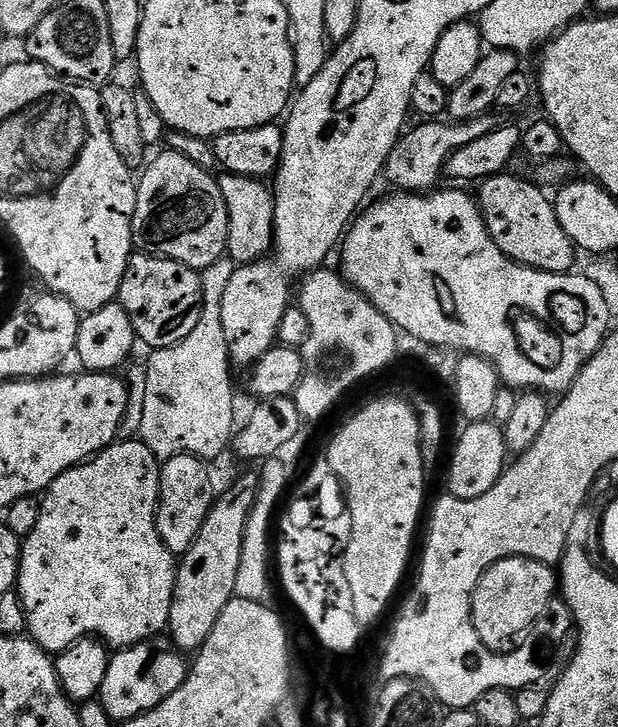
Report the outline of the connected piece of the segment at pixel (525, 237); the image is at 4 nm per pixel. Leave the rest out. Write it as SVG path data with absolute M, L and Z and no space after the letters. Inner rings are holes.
M501 174L479 181L480 213L488 227L490 238L502 254L515 264L524 264L539 272L568 274L573 271L578 249L558 222L556 205L539 183L531 184L520 176ZM544 191L544 192L543 192Z

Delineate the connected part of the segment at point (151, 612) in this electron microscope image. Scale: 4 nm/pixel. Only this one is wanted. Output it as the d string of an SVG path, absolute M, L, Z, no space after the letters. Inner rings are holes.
M139 438L133 440L121 439L104 451L93 456L91 460L72 468L63 474L49 486L40 500L40 517L38 526L23 541L20 549L20 579L18 581L18 595L24 613L26 613L27 635L49 654L64 652L77 640L95 638L103 640L109 649L132 648L135 644L141 644L144 640L159 637L168 627L170 618L170 606L174 598L174 586L176 585L177 557L162 542L162 538L156 529L156 505L160 503L160 466L161 461L150 451L144 441Z

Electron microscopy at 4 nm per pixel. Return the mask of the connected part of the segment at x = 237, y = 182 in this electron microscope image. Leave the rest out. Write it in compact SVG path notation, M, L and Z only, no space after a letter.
M224 172L218 183L222 190L222 198L226 202L228 215L228 251L227 259L237 266L257 264L273 251L274 237L274 206L276 197L273 189L268 188L263 179L255 176L239 176L237 173Z

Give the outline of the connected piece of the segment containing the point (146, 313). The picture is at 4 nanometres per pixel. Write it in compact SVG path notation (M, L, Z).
M133 254L128 260L126 274L122 278L118 303L124 307L126 314L130 314L130 322L141 345L149 344L149 349L152 350L174 346L182 342L182 338L186 338L186 334L190 334L194 326L198 326L198 318L204 305L200 272L190 266L182 266L182 262L174 262L161 256Z

